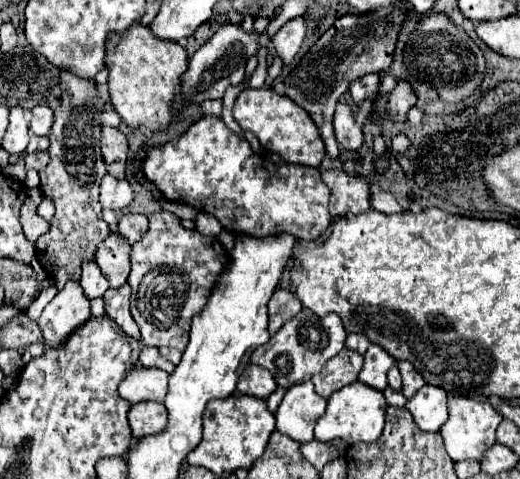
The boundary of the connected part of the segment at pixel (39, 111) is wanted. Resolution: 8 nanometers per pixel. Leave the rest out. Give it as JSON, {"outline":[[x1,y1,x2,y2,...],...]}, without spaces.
{"outline":[[36,105,32,109,32,121,30,121,30,131,34,135,48,135,50,127,54,123,54,111,48,105]]}

